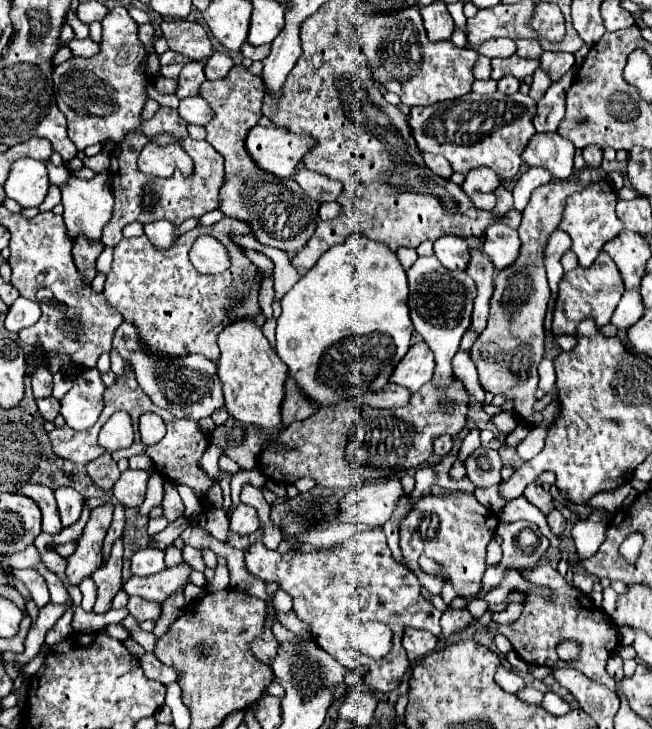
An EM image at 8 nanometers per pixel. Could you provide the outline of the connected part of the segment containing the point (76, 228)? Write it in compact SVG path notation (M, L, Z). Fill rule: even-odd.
M100 173L88 181L72 177L68 185L62 187L62 205L64 205L66 229L68 229L70 241L76 241L78 237L86 237L88 241L100 241L102 229L110 223L112 207L114 207L114 195L110 189L108 173Z

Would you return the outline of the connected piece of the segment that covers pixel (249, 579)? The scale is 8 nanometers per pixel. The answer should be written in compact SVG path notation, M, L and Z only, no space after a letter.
M218 541L218 555L228 561L230 587L234 587L238 591L246 591L246 593L250 593L254 597L260 597L262 601L268 603L266 581L248 571L246 561L244 561L244 553L240 549L232 547L228 541Z

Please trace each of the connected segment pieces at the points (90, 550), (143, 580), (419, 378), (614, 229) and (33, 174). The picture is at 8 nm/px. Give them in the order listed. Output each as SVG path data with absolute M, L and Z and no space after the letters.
M104 503L90 511L90 519L78 539L76 551L68 557L66 575L72 585L78 585L84 577L92 575L102 563L102 541L112 523L112 503Z
M182 561L180 565L168 567L162 573L156 573L150 577L132 575L126 581L124 591L128 595L138 595L146 601L164 603L170 595L174 595L176 591L184 589L190 583L190 571L192 571L192 567L186 561Z
M418 341L398 363L390 381L408 387L410 391L416 393L424 383L432 379L432 371L434 371L434 355L430 353L430 347L424 341Z
M608 179L590 183L584 191L574 193L566 199L566 209L560 229L572 237L572 251L576 253L578 263L582 267L590 267L598 257L598 253L602 251L602 245L624 231L622 221L614 213L614 205L616 205L616 189Z
M18 159L4 183L4 191L20 207L38 207L48 193L46 165L36 159Z

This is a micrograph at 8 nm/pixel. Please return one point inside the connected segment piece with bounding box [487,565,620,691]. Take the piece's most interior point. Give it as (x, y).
(572, 615)

